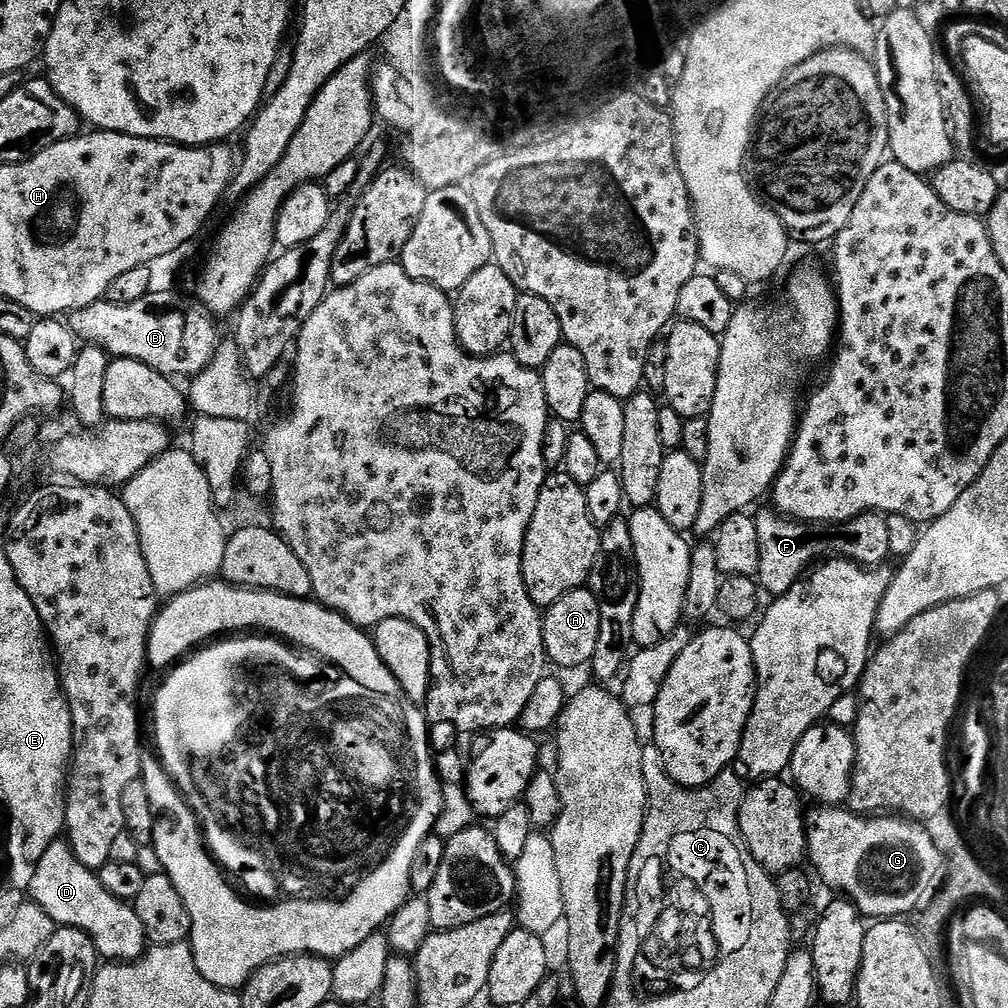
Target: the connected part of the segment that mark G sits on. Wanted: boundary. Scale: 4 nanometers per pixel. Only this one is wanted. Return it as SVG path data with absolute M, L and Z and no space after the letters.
M816 806L813 812L809 811L806 816L806 831L808 833L808 850L807 859L812 860L812 864L816 867L815 875L824 879L824 884L828 888L833 888L833 893L839 894L841 897L851 900L861 916L872 922L882 920L890 920L893 918L904 918L909 914L915 913L921 908L925 908L930 901L936 897L940 887L944 885L946 879L946 857L940 851L940 847L934 842L934 838L929 834L927 827L923 823L917 822L911 818L905 818L899 814L861 814L853 812L844 806Z

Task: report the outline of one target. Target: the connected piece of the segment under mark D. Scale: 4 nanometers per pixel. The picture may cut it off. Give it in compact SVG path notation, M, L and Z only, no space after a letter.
M58 839L52 843L46 854L42 854L42 858L35 861L33 868L36 869L32 872L32 881L26 885L27 891L32 891L31 903L42 906L53 925L82 930L94 942L97 953L108 962L131 962L139 960L144 955L146 937L135 907L131 903L114 898L114 894L110 894L110 890L102 886L99 875L93 869L82 866L82 862L78 862L67 842Z

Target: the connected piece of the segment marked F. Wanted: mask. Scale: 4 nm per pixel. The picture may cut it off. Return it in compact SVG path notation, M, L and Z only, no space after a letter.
M775 510L755 513L754 519L758 528L760 551L758 584L772 598L786 594L790 586L794 586L805 575L809 565L821 558L852 560L866 568L879 568L887 565L890 560L886 515L879 512L863 512L844 524L810 524L803 520L789 520Z

